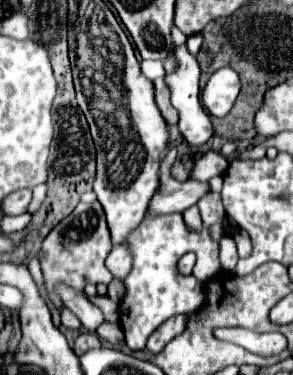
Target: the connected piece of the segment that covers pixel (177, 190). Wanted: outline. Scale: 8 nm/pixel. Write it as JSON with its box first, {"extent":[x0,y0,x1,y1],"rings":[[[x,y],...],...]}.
{"extent":[150,154,210,214],"rings":[[[172,154],[162,164],[160,192],[154,194],[154,198],[150,202],[150,212],[152,214],[184,212],[186,208],[198,204],[200,198],[210,192],[210,184],[208,182],[198,182],[198,180],[178,182],[178,180],[174,180],[170,176],[170,170],[168,170],[168,160],[170,158],[172,158]]]}

